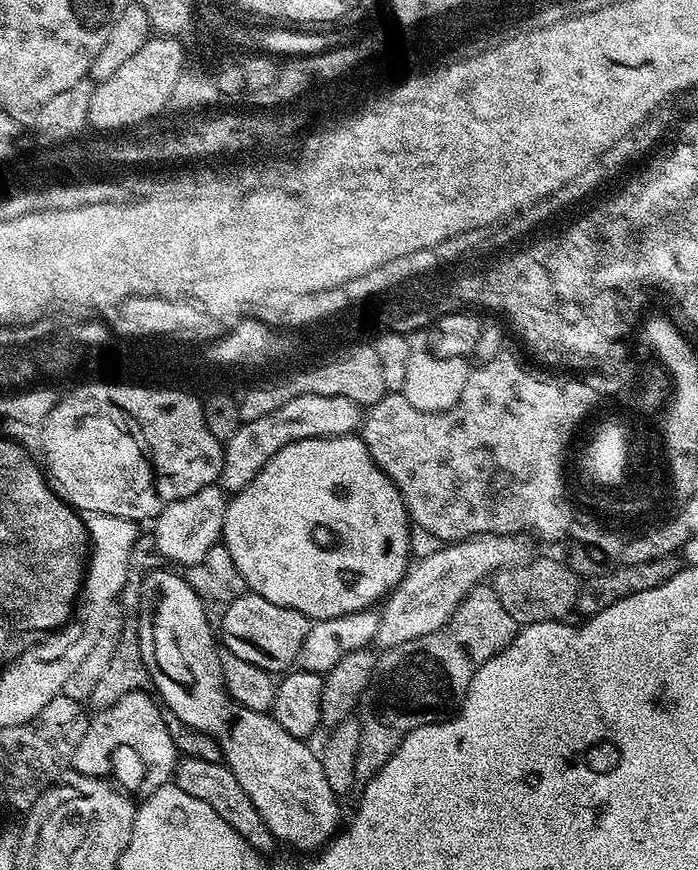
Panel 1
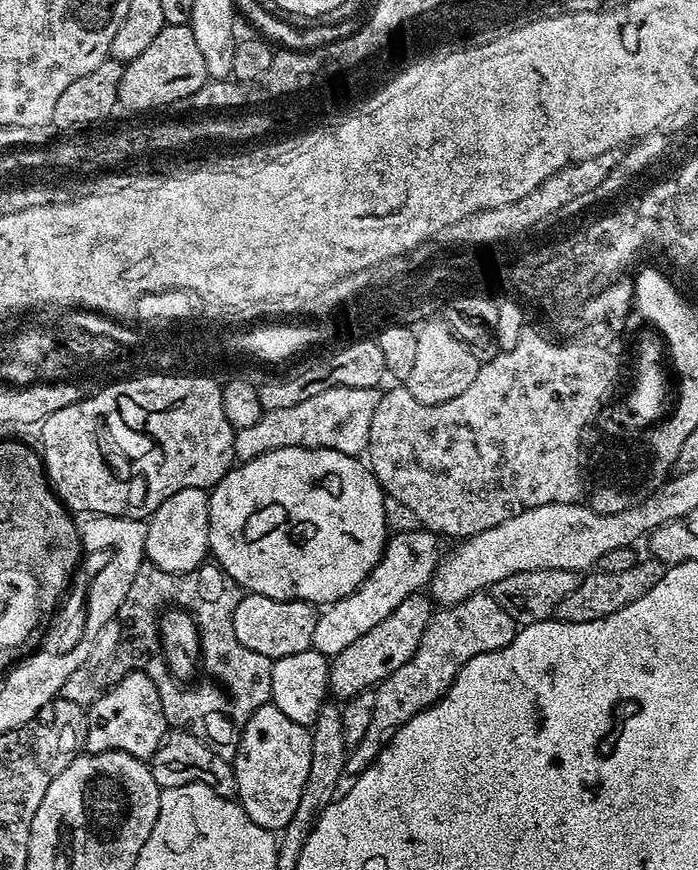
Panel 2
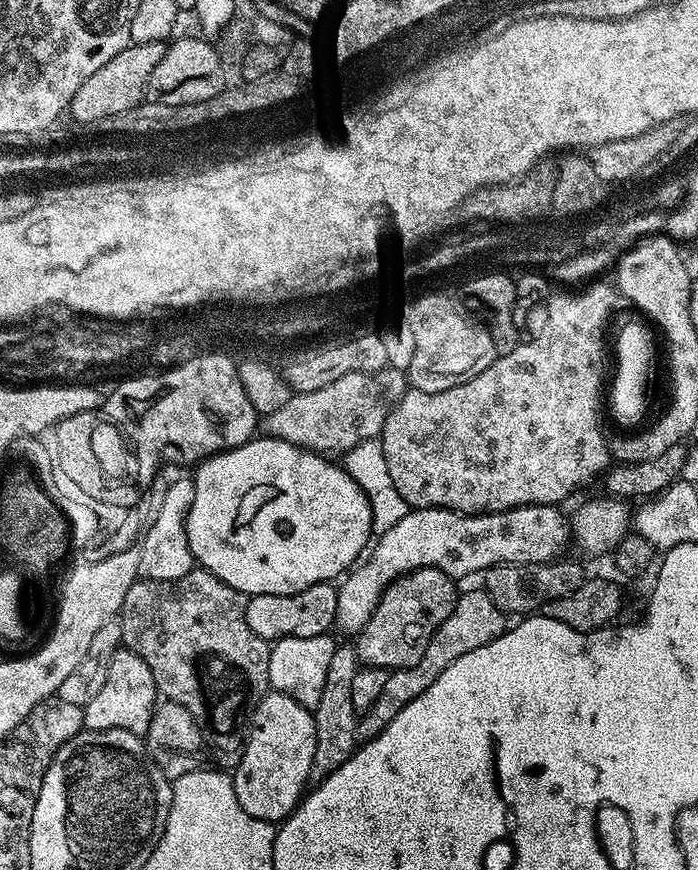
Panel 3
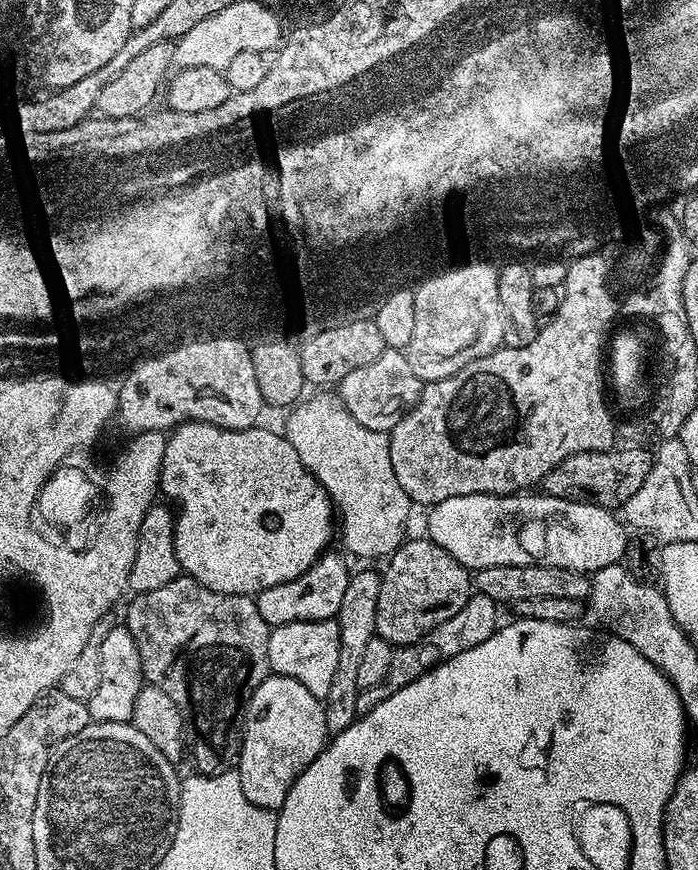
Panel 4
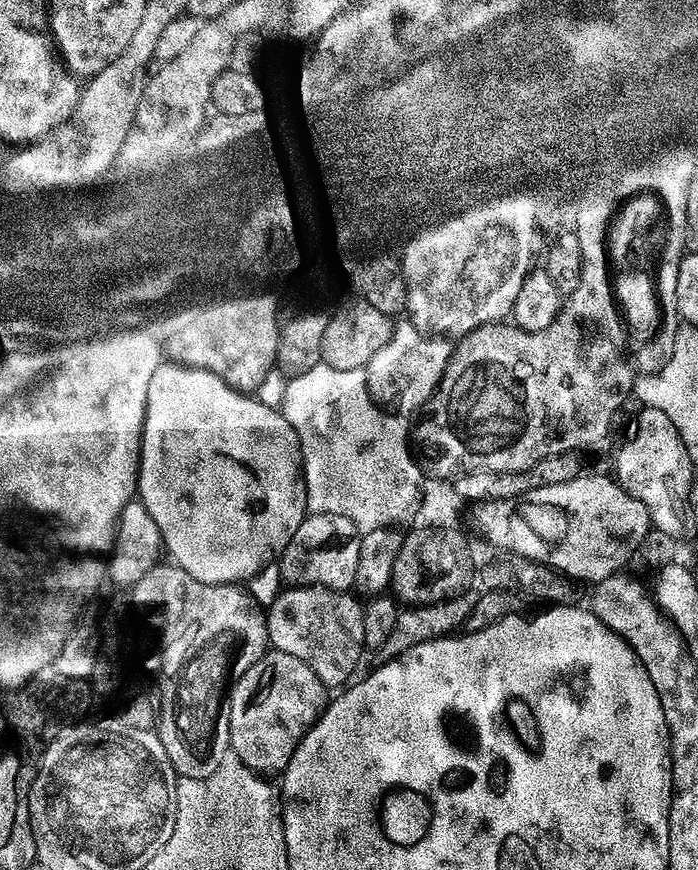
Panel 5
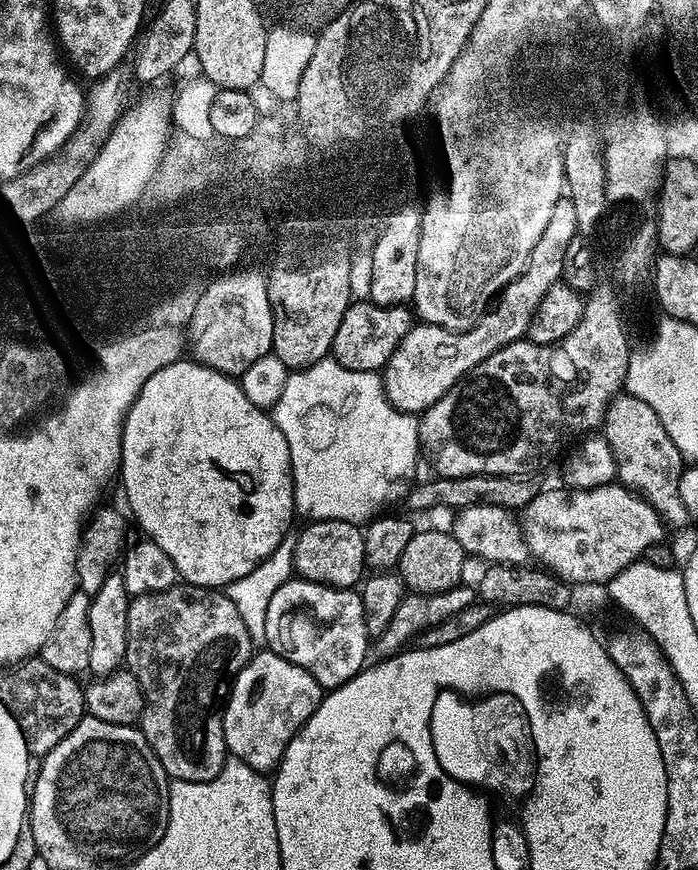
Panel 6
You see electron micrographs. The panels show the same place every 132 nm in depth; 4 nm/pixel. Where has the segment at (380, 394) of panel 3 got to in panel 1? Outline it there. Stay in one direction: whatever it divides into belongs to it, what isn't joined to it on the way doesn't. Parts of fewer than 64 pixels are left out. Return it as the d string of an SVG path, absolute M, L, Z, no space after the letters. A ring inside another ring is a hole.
M306 394L292 396L278 410L270 410L262 418L245 420L238 430L226 441L223 441L224 461L220 471L219 485L225 493L241 492L248 483L286 446L299 440L309 440L319 436L350 436L361 427L361 405L350 402L350 398Z

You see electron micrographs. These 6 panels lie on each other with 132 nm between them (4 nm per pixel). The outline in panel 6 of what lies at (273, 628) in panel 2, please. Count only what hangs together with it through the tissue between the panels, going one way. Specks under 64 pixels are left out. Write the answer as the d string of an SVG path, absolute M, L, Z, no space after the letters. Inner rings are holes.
M318 520L307 525L304 533L296 539L295 571L303 579L313 580L315 584L326 584L330 588L355 589L365 579L366 546L363 531L357 525L345 520Z

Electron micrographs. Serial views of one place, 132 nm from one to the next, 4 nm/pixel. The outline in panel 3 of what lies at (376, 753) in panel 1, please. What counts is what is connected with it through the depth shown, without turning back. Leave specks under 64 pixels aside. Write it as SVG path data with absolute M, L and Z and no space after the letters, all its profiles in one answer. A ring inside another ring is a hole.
M461 591L457 595L454 610L450 610L450 618L446 618L446 622L438 626L434 638L430 638L430 646L426 646L426 654L422 654L422 658L418 658L414 666L389 671L382 694L378 694L374 706L370 706L356 721L357 741L373 740L395 718L398 710L414 702L414 698L418 698L422 690L430 690L430 686L434 686L438 674L442 674L442 670L446 670L446 666L450 666L454 658L462 658L462 654L470 654L470 650L478 650L478 646L486 646L486 642L502 635L506 631L504 620L506 620L506 613L498 606L494 606L487 592Z

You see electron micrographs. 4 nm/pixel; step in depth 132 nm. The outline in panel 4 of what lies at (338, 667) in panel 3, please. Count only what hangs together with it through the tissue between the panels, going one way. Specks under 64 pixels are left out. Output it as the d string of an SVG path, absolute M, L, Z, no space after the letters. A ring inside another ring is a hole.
M353 571L348 577L346 594L342 597L342 606L336 615L336 624L340 627L340 645L338 646L338 670L334 674L334 683L330 685L330 694L322 698L326 726L329 733L346 730L358 719L356 703L362 689L358 686L358 666L366 646L376 635L376 611L378 610L378 590L381 573Z

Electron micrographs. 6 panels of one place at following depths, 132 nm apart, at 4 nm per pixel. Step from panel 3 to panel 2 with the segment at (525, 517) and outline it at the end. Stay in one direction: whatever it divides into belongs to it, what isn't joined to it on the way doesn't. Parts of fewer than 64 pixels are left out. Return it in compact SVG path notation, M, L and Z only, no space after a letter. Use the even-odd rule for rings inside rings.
M413 530L389 535L378 566L374 566L374 570L370 570L370 574L360 583L358 590L346 594L346 598L327 605L319 613L318 626L314 626L311 651L329 658L342 654L342 650L346 650L346 646L351 646L357 638L362 638L362 634L367 634L372 627L378 626L378 622L385 620L394 610L394 606L400 605L407 596L417 595L421 591L420 587L423 584L425 587L431 581L433 574L436 573L436 567L440 565L442 551L440 552L439 543L441 544L441 541L436 533L427 530Z

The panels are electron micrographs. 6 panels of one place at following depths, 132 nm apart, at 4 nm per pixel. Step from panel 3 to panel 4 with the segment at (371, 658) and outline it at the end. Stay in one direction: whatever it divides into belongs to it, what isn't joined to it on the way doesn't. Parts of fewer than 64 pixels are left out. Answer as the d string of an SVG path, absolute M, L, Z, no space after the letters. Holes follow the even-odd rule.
M427 538L421 540L405 539L400 545L399 550L387 557L385 568L382 568L382 579L380 581L380 589L378 590L378 610L376 611L376 635L381 636L383 640L393 646L403 646L405 644L417 644L426 634L430 634L430 630L434 630L434 626L438 626L442 622L446 622L446 618L454 618L454 614L458 614L458 610L462 610L462 606L466 606L469 596L474 592L474 580L470 575L469 569L460 565L456 559L450 554L446 554L446 550L442 546L438 546L434 541Z

